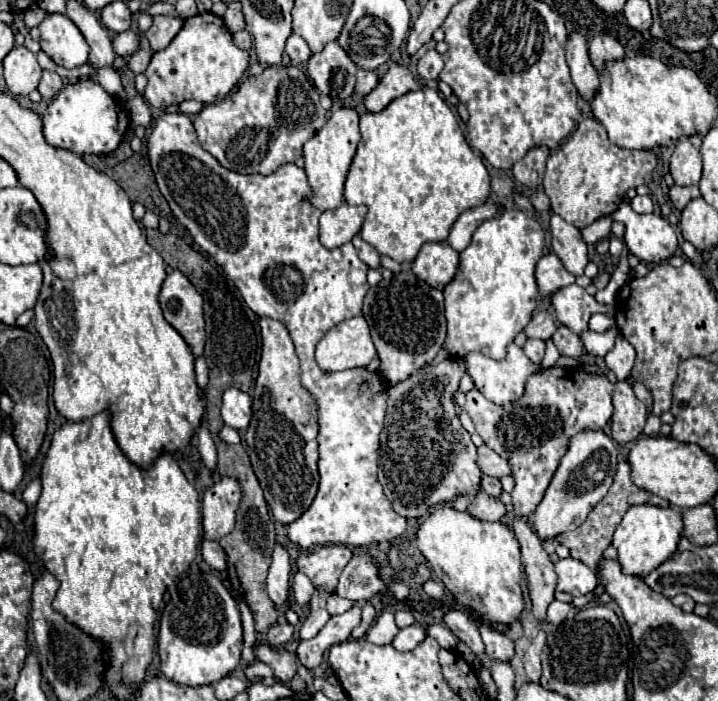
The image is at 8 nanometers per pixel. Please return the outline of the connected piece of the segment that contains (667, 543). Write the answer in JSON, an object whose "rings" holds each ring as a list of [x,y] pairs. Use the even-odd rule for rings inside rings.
{"rings":[[[632,506],[612,536],[612,546],[618,552],[618,562],[624,574],[644,578],[652,570],[656,570],[670,554],[674,554],[676,544],[682,532],[682,514],[676,508],[660,508],[660,506]]]}

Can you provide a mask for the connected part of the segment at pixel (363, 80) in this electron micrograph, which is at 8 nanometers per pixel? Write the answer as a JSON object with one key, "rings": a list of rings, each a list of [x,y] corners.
{"rings":[[[358,70],[358,72],[356,72],[354,92],[360,94],[360,96],[366,96],[366,94],[370,94],[370,90],[372,90],[376,84],[378,84],[376,72],[372,72],[372,70]]]}

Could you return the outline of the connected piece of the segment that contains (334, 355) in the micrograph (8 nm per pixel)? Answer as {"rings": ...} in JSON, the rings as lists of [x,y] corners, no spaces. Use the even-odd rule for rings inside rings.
{"rings":[[[364,316],[340,322],[316,346],[316,362],[326,372],[368,366],[374,356],[376,348]]]}

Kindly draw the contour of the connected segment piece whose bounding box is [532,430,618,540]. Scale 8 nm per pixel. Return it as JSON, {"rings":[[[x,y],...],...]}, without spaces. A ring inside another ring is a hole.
{"rings":[[[582,430],[568,440],[568,450],[560,458],[554,478],[546,490],[546,498],[538,504],[538,510],[532,514],[534,530],[542,540],[574,530],[586,520],[586,516],[606,496],[612,484],[616,472],[616,458],[616,442],[602,430]]]}

